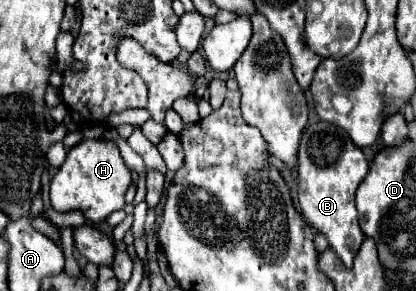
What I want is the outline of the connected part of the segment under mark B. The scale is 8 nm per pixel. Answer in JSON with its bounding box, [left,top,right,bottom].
[298,121,368,269]

